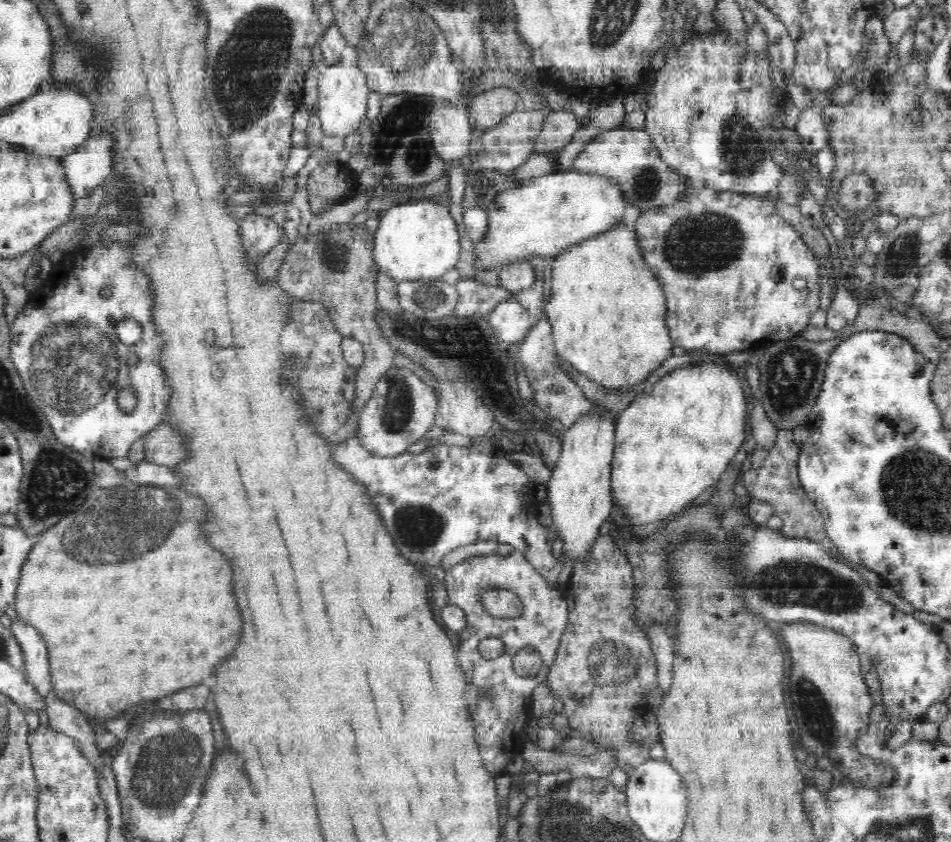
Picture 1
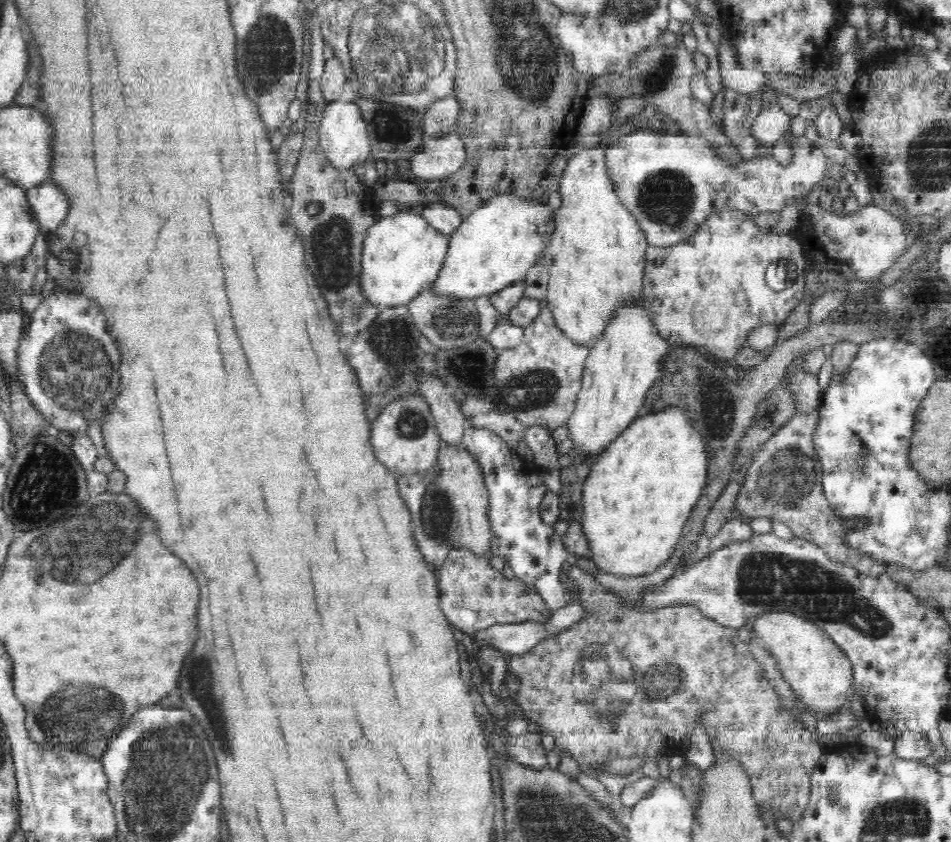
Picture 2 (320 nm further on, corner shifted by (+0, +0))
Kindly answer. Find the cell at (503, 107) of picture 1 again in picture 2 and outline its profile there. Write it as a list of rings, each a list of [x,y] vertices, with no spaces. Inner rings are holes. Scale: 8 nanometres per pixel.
[[[454,96],[438,99],[428,106],[421,120],[423,138],[432,138],[453,132],[461,116],[461,103]]]

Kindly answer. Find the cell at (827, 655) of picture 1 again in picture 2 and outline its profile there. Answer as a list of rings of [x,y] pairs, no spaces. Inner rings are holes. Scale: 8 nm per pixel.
[[[774,611],[762,614],[754,622],[752,634],[775,658],[796,698],[802,698],[800,702],[804,702],[804,706],[808,706],[812,713],[836,714],[840,708],[844,708],[848,702],[846,692],[852,684],[853,664],[820,627],[791,612]]]

